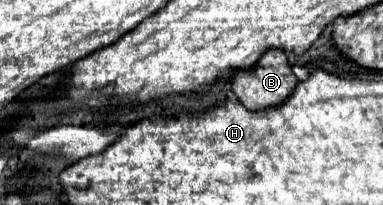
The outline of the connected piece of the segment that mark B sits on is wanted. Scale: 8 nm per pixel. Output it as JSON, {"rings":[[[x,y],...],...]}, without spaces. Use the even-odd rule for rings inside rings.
{"rings":[[[282,50],[264,54],[254,70],[236,72],[232,90],[248,110],[266,110],[282,104],[296,88],[288,58]]]}

